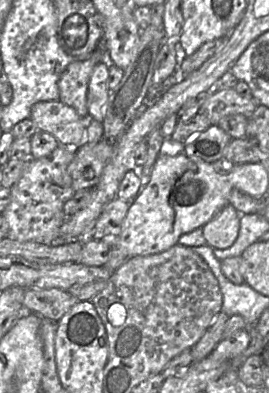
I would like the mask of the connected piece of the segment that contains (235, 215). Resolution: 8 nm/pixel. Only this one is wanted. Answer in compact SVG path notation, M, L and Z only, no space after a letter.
M231 204L226 205L215 217L203 226L207 245L216 249L231 247L240 229L240 213Z

